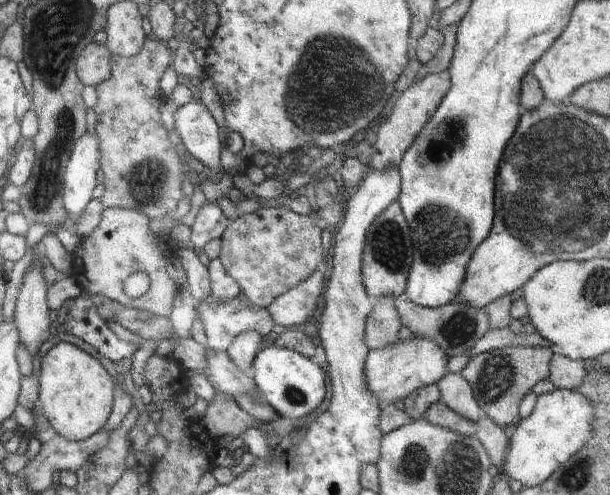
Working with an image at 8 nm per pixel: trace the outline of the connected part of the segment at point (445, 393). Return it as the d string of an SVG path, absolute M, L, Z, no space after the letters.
M447 373L437 386L441 393L440 401L443 404L475 424L479 421L480 409L474 399L470 384L466 382L462 374Z

